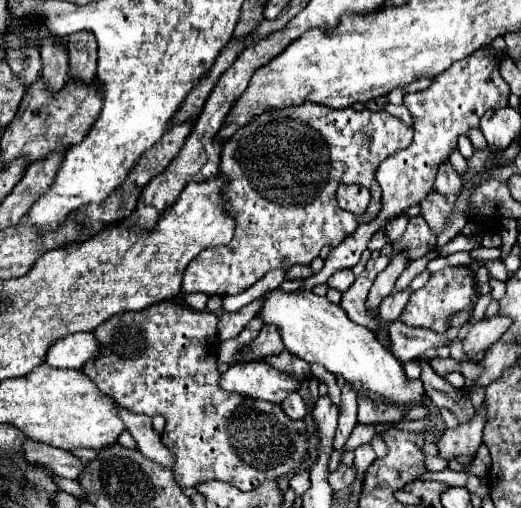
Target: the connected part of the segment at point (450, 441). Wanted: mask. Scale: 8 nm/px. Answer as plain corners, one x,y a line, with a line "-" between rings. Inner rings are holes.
483,406
475,412
475,416
463,424
459,424
457,428
445,430
445,434
439,440
439,448
441,448
441,456
447,458
455,458
459,454
467,454
467,456
475,456
479,444
481,444
481,436
483,436
483,426
487,422
487,412
483,412

